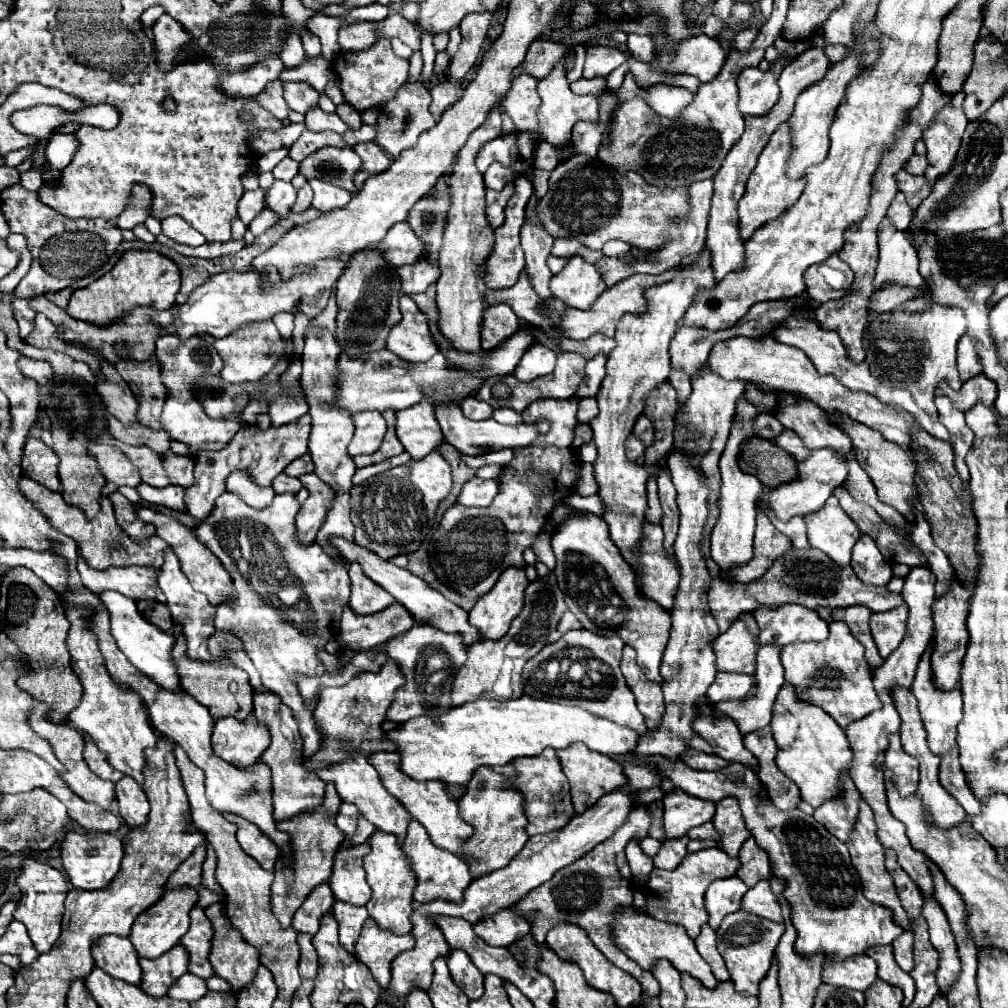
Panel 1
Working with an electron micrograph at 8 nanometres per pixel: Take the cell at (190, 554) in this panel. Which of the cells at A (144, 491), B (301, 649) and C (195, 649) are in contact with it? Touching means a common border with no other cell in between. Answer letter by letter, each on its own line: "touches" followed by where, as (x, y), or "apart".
A: touches (147, 504)
B: touches (220, 563)
C: touches (188, 579)

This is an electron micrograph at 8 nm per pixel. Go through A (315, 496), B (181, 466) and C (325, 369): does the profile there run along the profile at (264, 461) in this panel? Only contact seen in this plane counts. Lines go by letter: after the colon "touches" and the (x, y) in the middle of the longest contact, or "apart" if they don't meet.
A: apart
B: touches (193, 473)
C: touches (309, 431)

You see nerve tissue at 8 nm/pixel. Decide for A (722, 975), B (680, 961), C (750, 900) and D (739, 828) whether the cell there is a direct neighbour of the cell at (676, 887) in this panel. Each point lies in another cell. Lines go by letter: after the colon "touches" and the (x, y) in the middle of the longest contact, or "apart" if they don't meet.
A: touches (700, 930)
B: touches (671, 923)
C: apart
D: touches (727, 853)

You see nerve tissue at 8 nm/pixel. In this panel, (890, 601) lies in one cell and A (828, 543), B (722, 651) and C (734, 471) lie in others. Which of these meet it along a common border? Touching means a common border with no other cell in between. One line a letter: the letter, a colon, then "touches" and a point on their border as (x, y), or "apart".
A: touches (829, 556)
B: touches (729, 626)
C: touches (715, 563)

